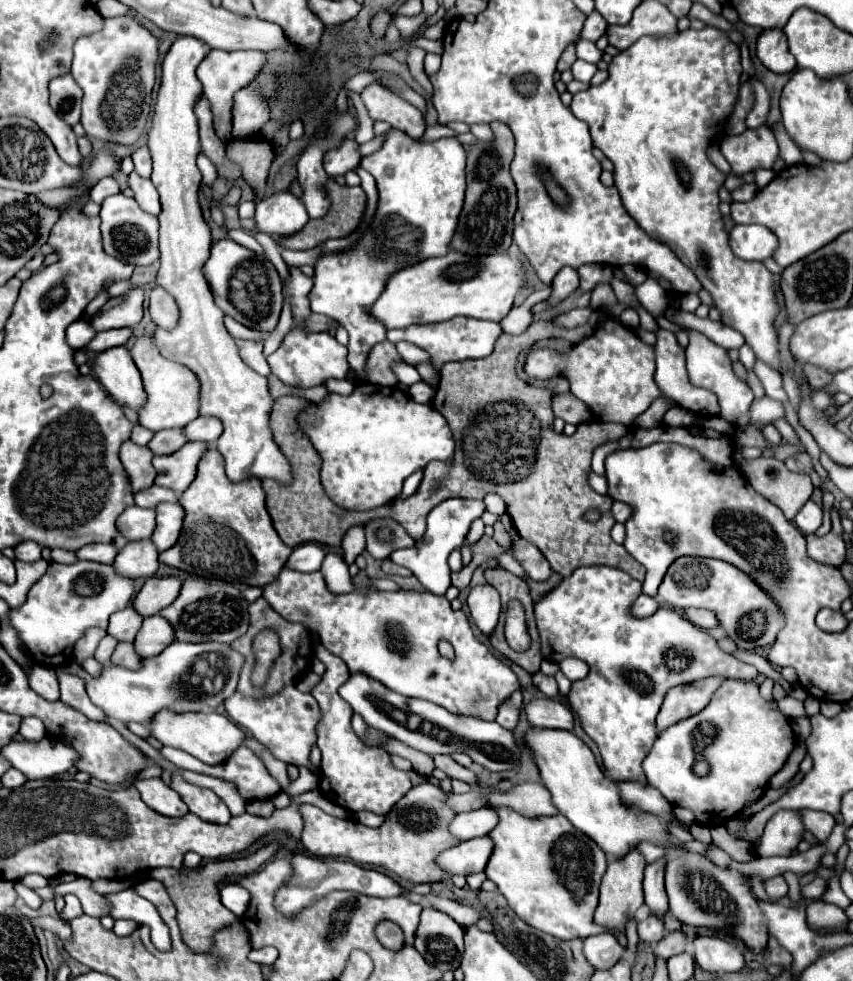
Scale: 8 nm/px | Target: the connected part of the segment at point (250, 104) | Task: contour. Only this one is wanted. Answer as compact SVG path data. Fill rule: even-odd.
M249 85L241 89L235 95L235 105L233 105L233 137L235 139L245 139L267 123L269 119L269 107L263 101L261 91L257 85Z

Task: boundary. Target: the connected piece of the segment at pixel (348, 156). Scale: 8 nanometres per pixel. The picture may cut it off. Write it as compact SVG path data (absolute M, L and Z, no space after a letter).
M345 139L339 147L325 151L325 171L329 177L345 175L347 171L355 169L361 163L361 153L359 153L359 143L353 139Z

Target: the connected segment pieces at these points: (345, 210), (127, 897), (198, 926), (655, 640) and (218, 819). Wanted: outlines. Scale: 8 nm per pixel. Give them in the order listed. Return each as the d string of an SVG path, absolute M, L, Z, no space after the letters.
M333 179L327 183L327 191L331 195L331 209L321 219L311 219L299 233L281 239L281 247L287 249L313 249L327 239L345 237L357 229L363 209L365 209L365 193L361 187L341 187Z
M129 887L119 893L109 893L105 895L105 899L109 903L109 915L113 919L133 919L139 925L149 925L151 931L155 933L157 949L167 949L171 945L169 929L165 927L163 919L157 915L157 909L153 907L153 903L139 897L135 889Z
M273 841L261 849L257 849L253 855L249 857L241 857L241 859L223 859L223 861L207 861L205 865L201 865L199 869L181 869L160 867L151 871L153 879L159 879L161 883L165 883L171 901L175 903L177 909L177 922L185 944L197 953L207 953L210 951L214 939L213 933L217 931L217 927L225 927L231 925L233 919L237 919L229 909L225 909L220 899L220 890L217 887L219 881L233 877L233 875L249 875L253 871L257 871L265 861L269 861L277 851L281 849L281 841Z
M607 565L577 567L569 577L565 577L555 589L545 593L535 603L535 619L541 639L541 653L547 661L561 663L565 657L575 657L589 665L589 675L571 685L569 701L571 709L581 721L583 731L597 743L605 769L615 781L637 781L647 785L641 763L657 741L655 717L665 693L675 685L713 675L751 681L757 677L757 669L721 651L717 639L713 639L701 627L693 627L693 623L689 623L689 619L685 619L685 615L677 609L659 609L649 619L633 617L631 605L641 592L642 583L621 569Z
M179 771L171 773L171 787L181 795L181 799L187 803L193 815L209 823L217 823L217 825L229 823L231 813L227 805L211 789L203 789L203 787L189 783Z

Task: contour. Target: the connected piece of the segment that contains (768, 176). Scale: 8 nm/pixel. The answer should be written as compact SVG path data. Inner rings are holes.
M758 169L754 172L755 174L755 184L759 189L765 187L769 184L773 178L776 176L775 172L772 169Z

